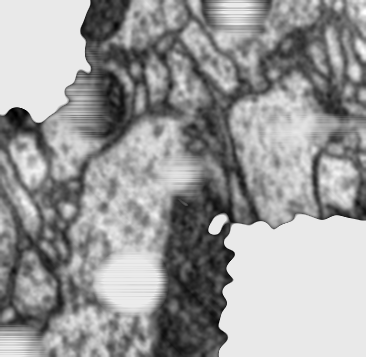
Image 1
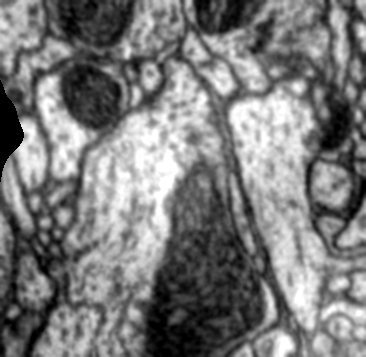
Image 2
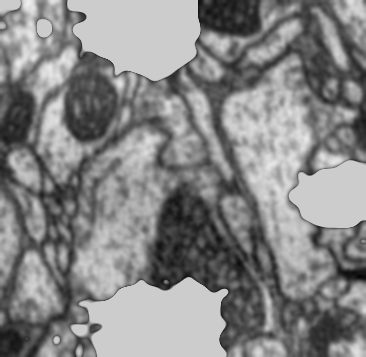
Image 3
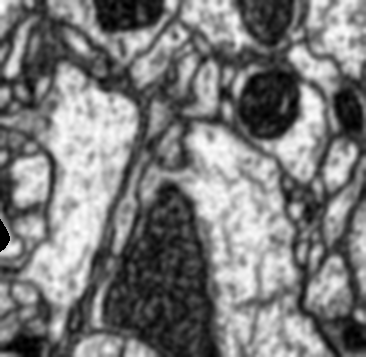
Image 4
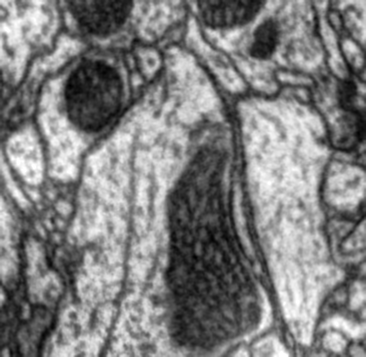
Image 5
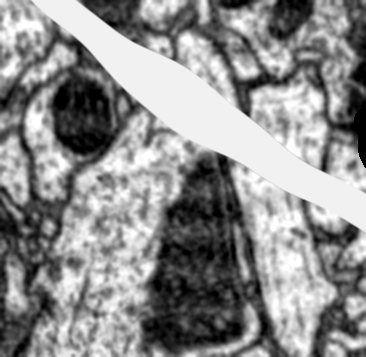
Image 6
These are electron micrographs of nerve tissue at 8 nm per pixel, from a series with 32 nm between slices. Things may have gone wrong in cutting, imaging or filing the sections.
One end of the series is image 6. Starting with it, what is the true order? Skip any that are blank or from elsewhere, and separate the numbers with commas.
6, 5, 2, 1, 4, 3

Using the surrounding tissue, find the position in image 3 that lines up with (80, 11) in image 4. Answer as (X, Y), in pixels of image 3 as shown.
(273, 11)

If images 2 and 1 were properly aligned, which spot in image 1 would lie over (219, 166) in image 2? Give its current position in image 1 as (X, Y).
(222, 171)

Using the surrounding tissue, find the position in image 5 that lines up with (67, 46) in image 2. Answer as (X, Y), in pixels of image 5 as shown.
(77, 43)

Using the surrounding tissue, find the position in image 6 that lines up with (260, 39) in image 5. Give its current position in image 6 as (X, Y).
(280, 16)

